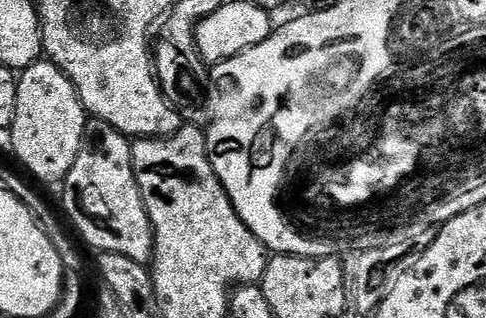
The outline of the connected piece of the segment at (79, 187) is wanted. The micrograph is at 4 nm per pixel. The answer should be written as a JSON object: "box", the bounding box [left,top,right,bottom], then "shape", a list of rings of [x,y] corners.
{"box":[61,118,155,265],"shape":[[[88,118],[77,161],[73,161],[73,169],[61,183],[63,207],[71,218],[70,226],[79,230],[78,238],[96,247],[96,252],[121,253],[147,265],[155,253],[155,234],[135,180],[131,144],[132,140],[113,125]]]}

